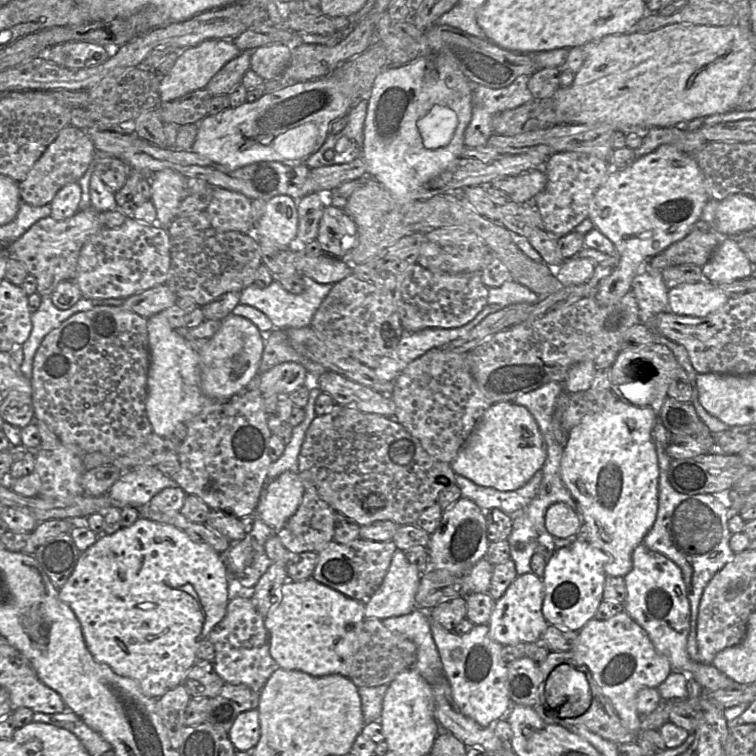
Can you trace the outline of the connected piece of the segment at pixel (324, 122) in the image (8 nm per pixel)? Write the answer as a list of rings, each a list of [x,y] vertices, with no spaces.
[[[329,77],[299,82],[266,93],[255,102],[207,115],[197,125],[191,151],[230,170],[261,161],[298,166],[320,149],[331,123],[347,114],[352,106],[351,100]]]

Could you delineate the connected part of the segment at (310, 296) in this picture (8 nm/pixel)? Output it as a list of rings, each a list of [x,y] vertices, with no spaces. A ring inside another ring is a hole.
[[[306,275],[301,278],[304,290],[300,294],[286,291],[277,281],[273,281],[266,288],[260,288],[253,282],[241,291],[239,304],[250,305],[260,310],[271,320],[273,326],[280,330],[309,326],[321,303],[331,291],[333,284],[321,284]]]

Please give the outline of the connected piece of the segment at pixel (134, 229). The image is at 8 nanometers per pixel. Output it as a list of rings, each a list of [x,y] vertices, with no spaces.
[[[133,218],[118,228],[103,227],[83,245],[74,280],[87,299],[126,299],[155,286],[166,284],[170,271],[170,236],[166,228],[146,225]]]

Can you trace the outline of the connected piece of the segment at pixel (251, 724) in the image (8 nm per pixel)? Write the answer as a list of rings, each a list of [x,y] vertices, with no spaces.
[[[258,709],[240,713],[236,717],[228,735],[237,751],[252,751],[260,738]]]

